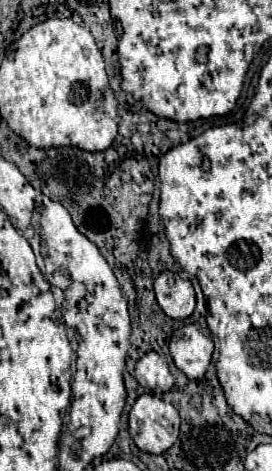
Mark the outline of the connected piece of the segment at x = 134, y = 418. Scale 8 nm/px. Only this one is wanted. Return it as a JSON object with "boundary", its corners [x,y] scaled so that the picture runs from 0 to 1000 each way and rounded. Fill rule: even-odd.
{"boundary":[[[526,837],[474,875],[474,921],[511,955],[599,964],[636,947],[658,917],[658,879],[629,858]]]}

